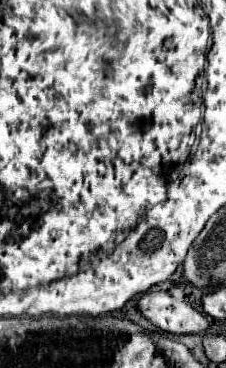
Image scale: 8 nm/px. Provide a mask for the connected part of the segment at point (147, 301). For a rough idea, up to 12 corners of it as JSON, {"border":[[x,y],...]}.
{"border":[[164,291],[138,309],[162,331],[202,333],[208,319]]}

